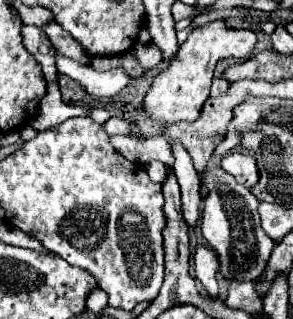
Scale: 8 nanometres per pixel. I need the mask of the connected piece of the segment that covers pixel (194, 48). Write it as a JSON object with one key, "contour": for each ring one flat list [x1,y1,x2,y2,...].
{"contour":[[213,21,205,27,193,29,187,41,179,45,179,51,175,59,169,63,169,67,155,77,143,101,143,113,147,113,159,125,173,125,179,121,189,121,189,123,197,121,205,105,205,99,209,97,211,79,213,79,217,61,225,59,227,55,245,55,245,57,251,55,255,41,257,39,251,29,231,29,231,27,225,27,223,21]]}

